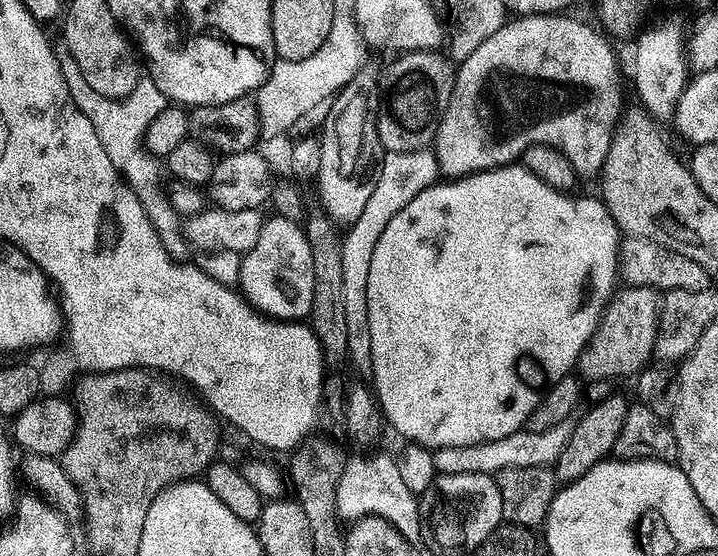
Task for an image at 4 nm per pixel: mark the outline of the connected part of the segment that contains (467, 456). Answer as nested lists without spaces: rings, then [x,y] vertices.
[[[568,426],[541,432],[521,430],[514,434],[506,434],[506,438],[498,438],[494,442],[482,442],[474,446],[442,446],[433,451],[432,457],[437,473],[442,476],[486,474],[495,477],[496,473],[507,468],[521,468],[522,466],[547,468],[555,465],[558,454],[562,454],[562,446],[566,446],[571,433],[572,429]]]

